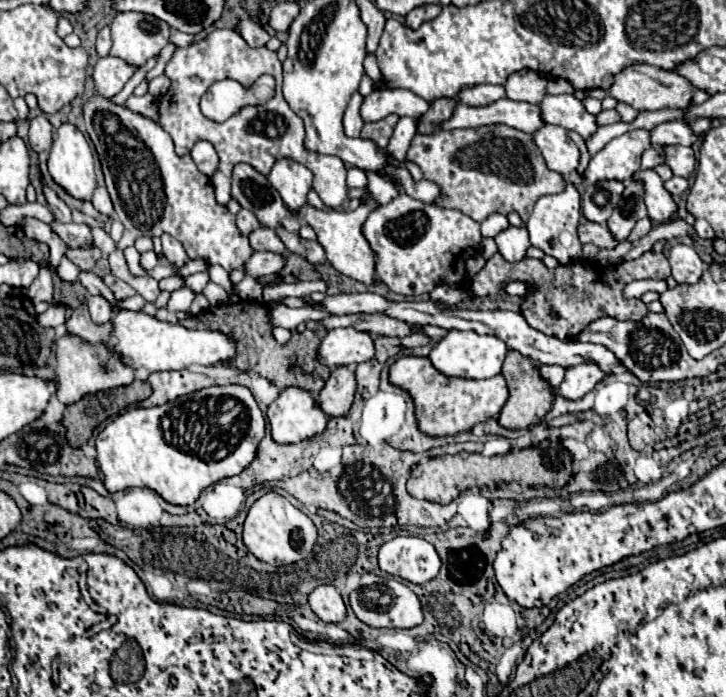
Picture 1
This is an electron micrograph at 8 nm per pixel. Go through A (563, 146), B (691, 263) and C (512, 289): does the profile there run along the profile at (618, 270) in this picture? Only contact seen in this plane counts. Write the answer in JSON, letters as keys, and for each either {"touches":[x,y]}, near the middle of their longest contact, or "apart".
{"A":"apart","B":{"touches":[669,265]},"C":{"touches":[521,282]}}

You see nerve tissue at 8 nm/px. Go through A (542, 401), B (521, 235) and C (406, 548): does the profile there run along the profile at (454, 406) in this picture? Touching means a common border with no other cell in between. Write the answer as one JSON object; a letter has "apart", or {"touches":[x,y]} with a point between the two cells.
{"A":{"touches":[508,393]},"B":"apart","C":"apart"}

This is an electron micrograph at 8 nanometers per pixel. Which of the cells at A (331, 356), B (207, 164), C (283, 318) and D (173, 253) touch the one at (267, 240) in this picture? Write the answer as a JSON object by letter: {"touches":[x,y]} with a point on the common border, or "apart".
{"A":"apart","B":"apart","C":"apart","D":"apart"}

